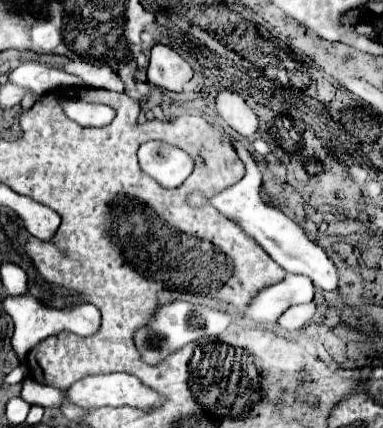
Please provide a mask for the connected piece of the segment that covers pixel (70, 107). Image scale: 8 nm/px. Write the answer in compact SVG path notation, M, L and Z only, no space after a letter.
M65 100L61 102L63 112L81 126L103 126L109 124L115 116L115 110L107 104L95 104L85 100Z

